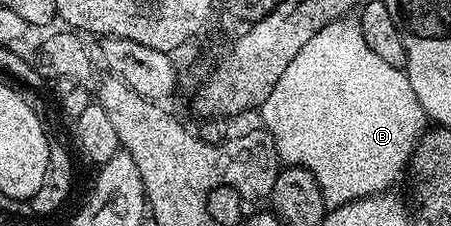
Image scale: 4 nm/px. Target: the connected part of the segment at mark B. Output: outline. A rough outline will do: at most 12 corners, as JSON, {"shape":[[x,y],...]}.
{"shape":[[336,20],[259,115],[329,208],[390,191],[427,128],[409,73]]}

